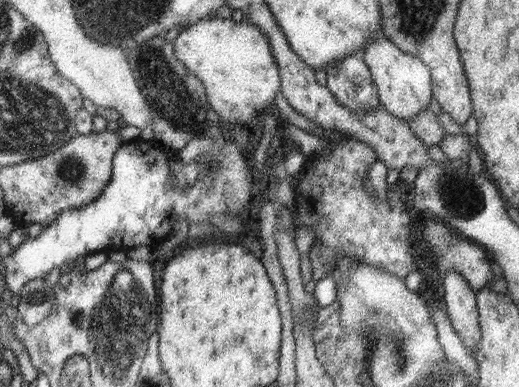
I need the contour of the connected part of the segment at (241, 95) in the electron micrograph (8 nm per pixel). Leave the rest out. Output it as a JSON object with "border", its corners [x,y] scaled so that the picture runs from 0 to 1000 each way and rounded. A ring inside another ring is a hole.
{"border":[[[422,44],[412,47],[412,52],[399,47],[385,52],[378,62],[370,62],[366,70],[349,75],[347,88],[343,88],[343,96],[337,98],[331,111],[335,111],[337,145],[360,173],[362,183],[389,209],[401,264],[405,274],[422,295],[420,307],[428,313],[428,320],[459,326],[476,318],[486,323],[491,313],[503,307],[505,295],[509,295],[511,287],[524,274],[524,269],[530,269],[528,253],[532,253],[532,243],[541,235],[541,176],[534,168],[534,155],[526,145],[526,127],[522,124],[518,98],[513,96],[513,88],[486,57],[474,49],[468,49],[464,57],[455,57],[455,52],[434,52],[432,47]]]}

